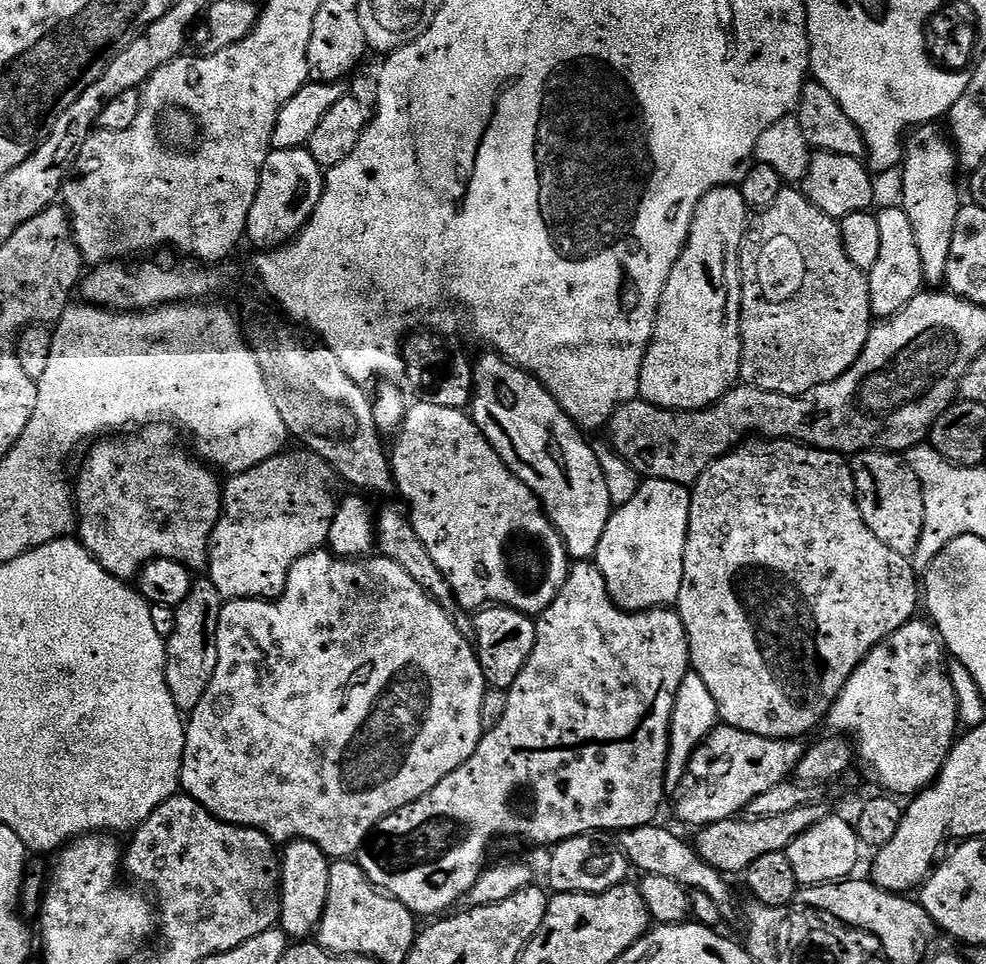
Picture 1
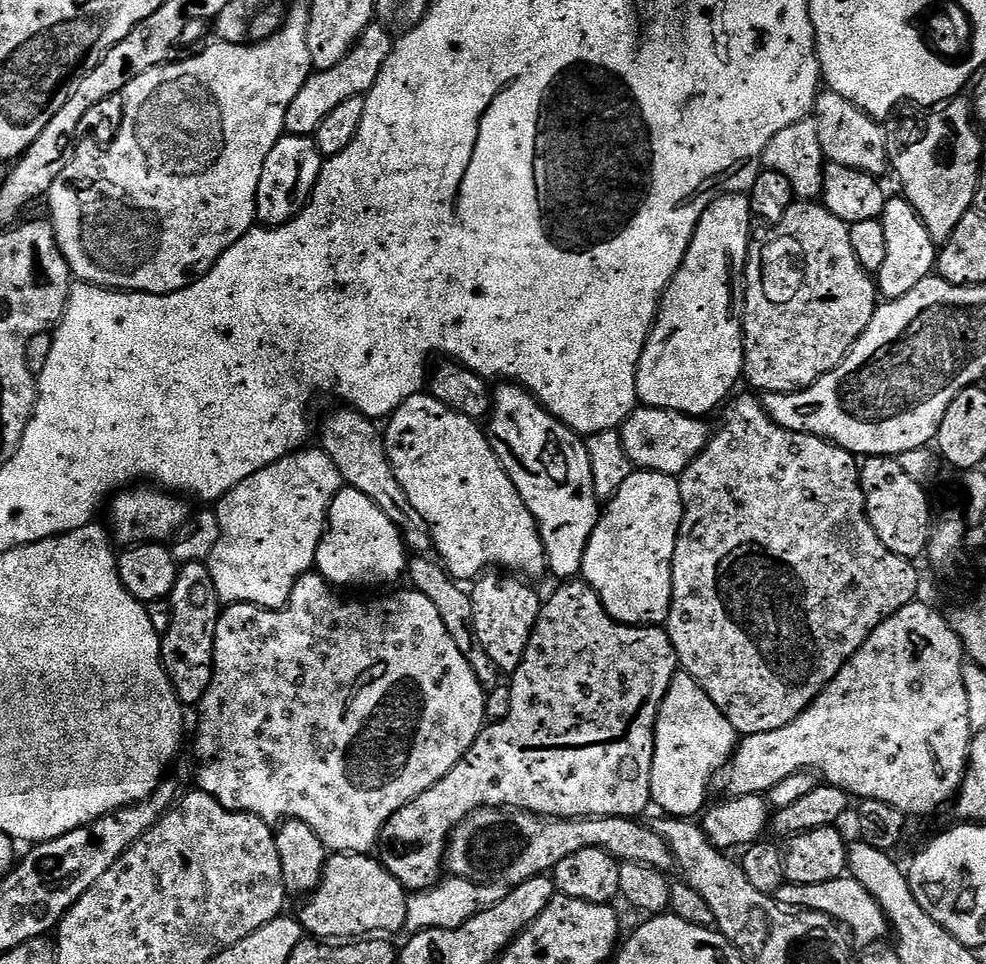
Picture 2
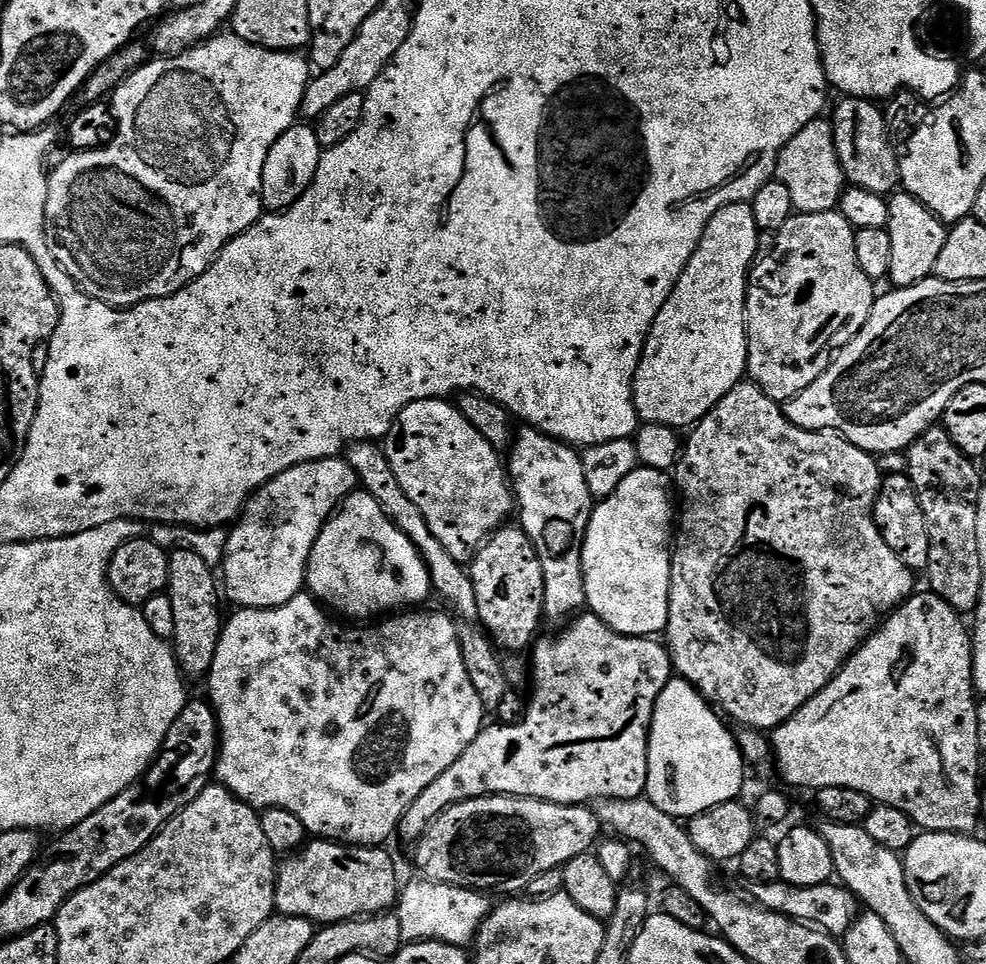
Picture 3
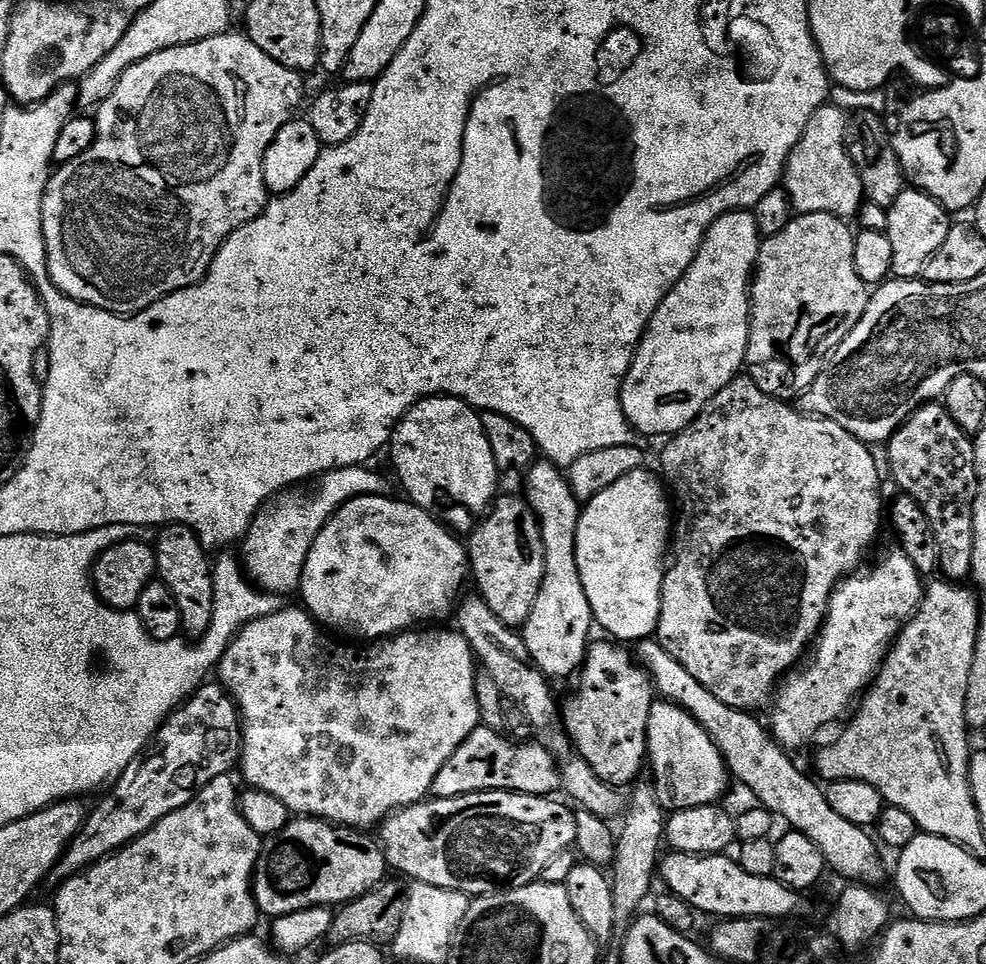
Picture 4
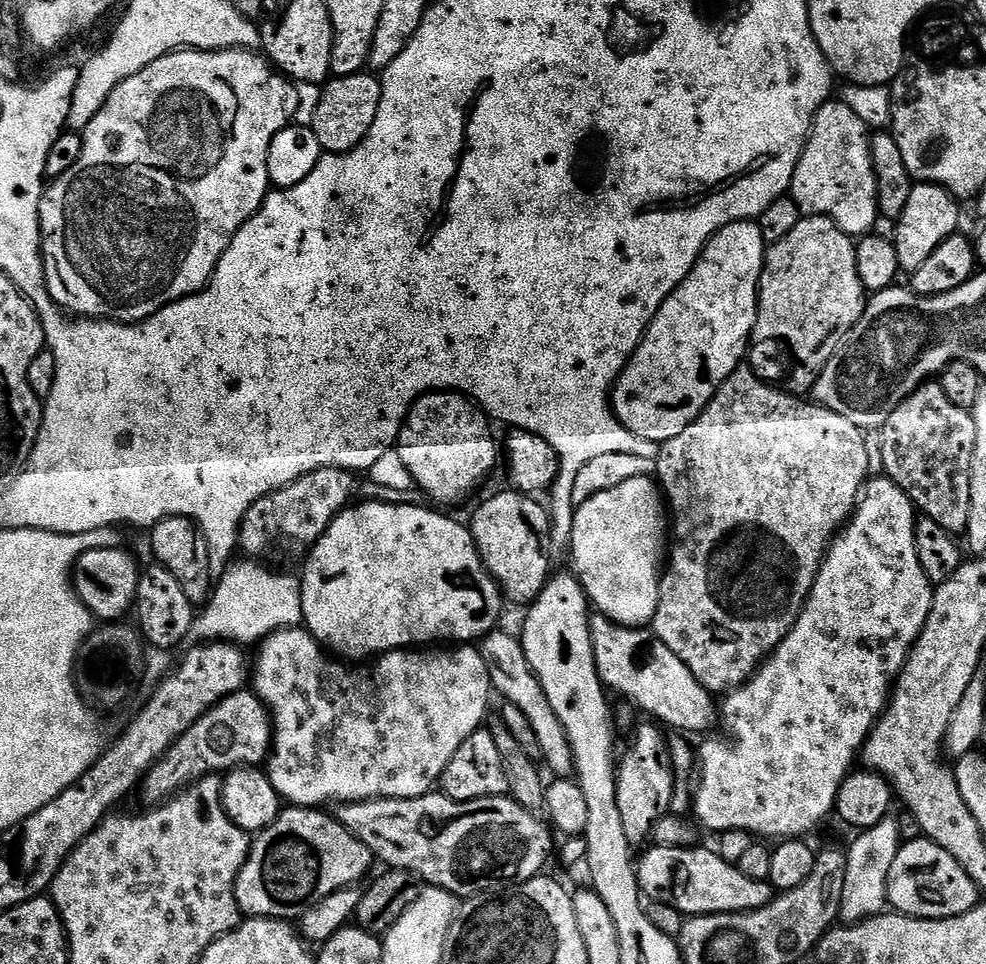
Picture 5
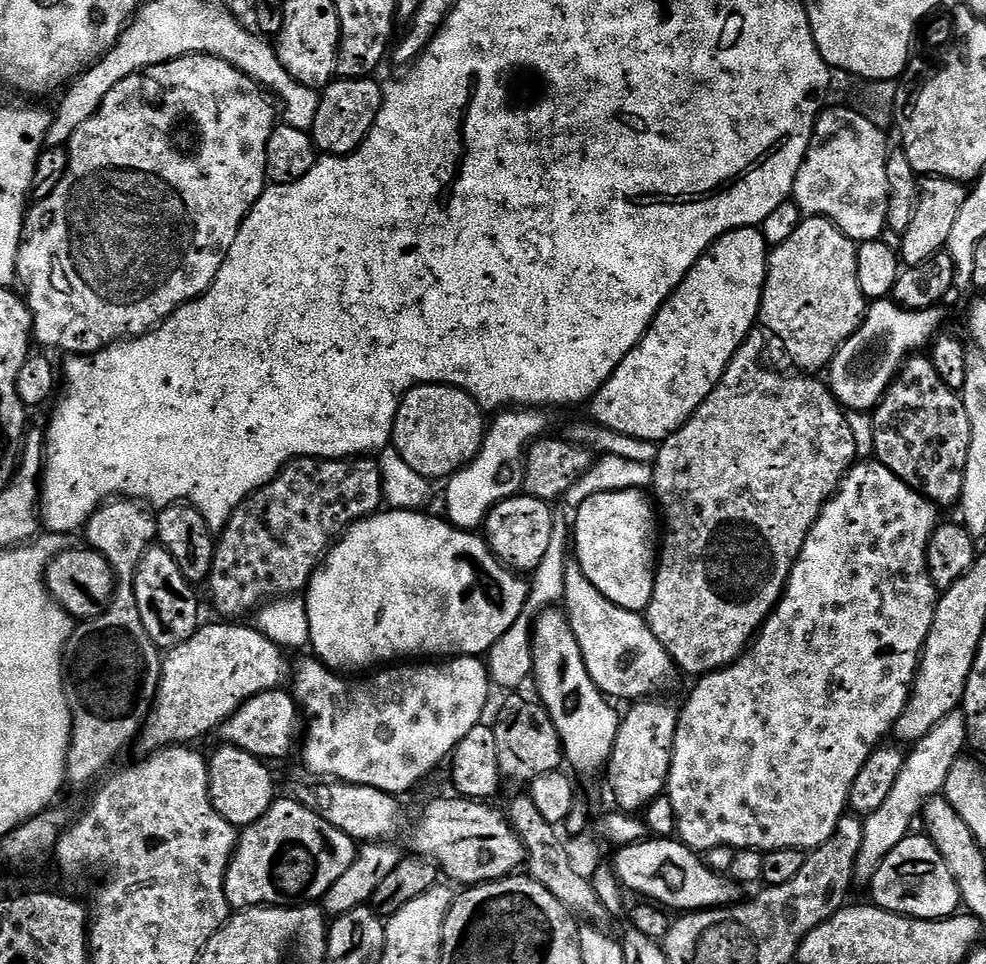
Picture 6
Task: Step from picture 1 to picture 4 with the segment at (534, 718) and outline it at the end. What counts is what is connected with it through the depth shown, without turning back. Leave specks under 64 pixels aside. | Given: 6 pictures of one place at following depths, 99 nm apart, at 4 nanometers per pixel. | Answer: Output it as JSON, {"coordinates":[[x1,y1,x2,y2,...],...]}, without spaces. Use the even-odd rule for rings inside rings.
{"coordinates":[[603,638,591,645,588,655,578,673,580,689,576,696,572,696,562,704,562,728,567,733,568,739,574,745,575,751,586,761,589,766,602,778,606,784,625,786,640,771,645,771,646,757,648,754,648,719,654,703,654,685,652,677,648,675,647,668,637,662,627,652,627,647],[483,726,476,727,470,734,470,738,466,738,466,742,462,742,462,746,458,746,458,750,454,750,454,754,446,762,446,766,442,766,442,770,438,770,438,778,434,778,432,783,431,795,437,800,458,798,475,792,525,792,531,796,551,797,555,793,552,791,561,787,558,760,543,743,532,743,513,742,507,735]]}

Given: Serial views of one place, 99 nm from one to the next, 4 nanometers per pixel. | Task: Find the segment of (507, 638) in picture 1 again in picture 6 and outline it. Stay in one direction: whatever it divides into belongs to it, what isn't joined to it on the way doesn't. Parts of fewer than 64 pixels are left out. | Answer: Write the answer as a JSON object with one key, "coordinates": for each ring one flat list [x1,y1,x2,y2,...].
{"coordinates":[[517,494,506,498,501,504,494,505,488,511,488,516,482,525,482,535,488,542,488,549,495,554,497,560,505,568,517,574,532,574,535,572,539,562,545,557,549,549,550,538,552,537,552,518,554,515,553,505,546,500,539,500,527,494]]}

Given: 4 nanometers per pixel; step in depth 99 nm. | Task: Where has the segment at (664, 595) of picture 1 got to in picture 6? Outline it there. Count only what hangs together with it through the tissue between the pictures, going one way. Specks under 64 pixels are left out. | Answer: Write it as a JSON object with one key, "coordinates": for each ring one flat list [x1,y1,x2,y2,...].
{"coordinates":[[618,490,606,494,594,494,594,498,586,498,582,506,575,509,574,520,574,559,580,563,586,578,606,594,610,602,622,606,631,612,643,613,647,609,654,594,656,566,658,563,658,524,652,521,654,504,644,497,643,491]]}

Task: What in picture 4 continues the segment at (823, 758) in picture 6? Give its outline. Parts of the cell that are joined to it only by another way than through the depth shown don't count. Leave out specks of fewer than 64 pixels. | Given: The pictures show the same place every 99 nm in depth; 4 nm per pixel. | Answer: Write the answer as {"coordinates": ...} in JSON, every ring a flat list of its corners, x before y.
{"coordinates":[[893,550,873,568,867,568,836,585,828,603,828,616,806,663,779,685,770,708,770,731,785,750,827,746,840,735,842,728,836,723,853,711,905,624,920,611,926,584,904,552]]}

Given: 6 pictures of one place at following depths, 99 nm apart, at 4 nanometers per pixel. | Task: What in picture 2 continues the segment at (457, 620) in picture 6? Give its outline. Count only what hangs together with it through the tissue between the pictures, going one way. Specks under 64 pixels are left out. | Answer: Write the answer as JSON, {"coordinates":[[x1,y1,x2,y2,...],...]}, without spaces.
{"coordinates":[[341,487,328,511,328,527,324,529,324,537,318,546,315,571,340,590,360,588,363,584,372,588,375,584,392,584,399,576,401,579,409,559,404,537,394,522,390,522,390,518,386,518,386,514,362,494,362,490]]}

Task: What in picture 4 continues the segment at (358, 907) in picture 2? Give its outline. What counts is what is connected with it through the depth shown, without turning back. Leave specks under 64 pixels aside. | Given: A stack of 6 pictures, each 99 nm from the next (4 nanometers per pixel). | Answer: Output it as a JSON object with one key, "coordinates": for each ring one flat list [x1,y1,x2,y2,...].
{"coordinates":[[292,818,281,832,271,837,266,855,257,867,254,877,256,904,265,917,275,918,286,914,298,914,307,908,331,908,361,900,363,896,379,888,389,875,388,860,384,850,371,835,363,831,337,826,315,818]]}

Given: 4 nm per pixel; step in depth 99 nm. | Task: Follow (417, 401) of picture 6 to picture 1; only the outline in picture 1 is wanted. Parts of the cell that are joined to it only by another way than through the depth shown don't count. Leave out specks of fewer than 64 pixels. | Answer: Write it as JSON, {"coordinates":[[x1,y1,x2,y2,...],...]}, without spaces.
{"coordinates":[[423,402,413,403,404,416,404,421,400,423,394,439,396,439,396,445,391,445,390,459,392,461,392,477,396,480,399,495,404,495,405,502,403,501,403,503,410,513,414,530,418,530,418,538,422,538,426,550,430,550,430,558,434,558,438,570,442,570,442,574,446,574,446,582,450,582,452,594,458,598,460,605,469,610,503,606,525,612,527,616,533,618,539,617,540,613,546,611,550,606,550,602,554,602,554,598,562,590,570,571,570,557,564,546,564,539,560,537,554,525,548,520,548,515,544,513,540,499,504,465,500,455,493,450,490,442,478,430,478,426,467,411,458,408,446,410,446,406,434,406]]}

